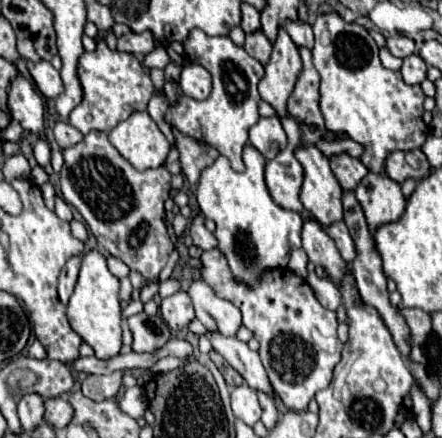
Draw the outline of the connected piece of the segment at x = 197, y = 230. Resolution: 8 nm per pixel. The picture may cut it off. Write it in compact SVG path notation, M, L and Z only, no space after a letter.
M197 213L189 225L189 235L193 239L193 243L197 247L201 247L203 251L209 251L209 249L215 249L217 247L217 239L213 233L207 231L205 227L205 217L201 213Z

